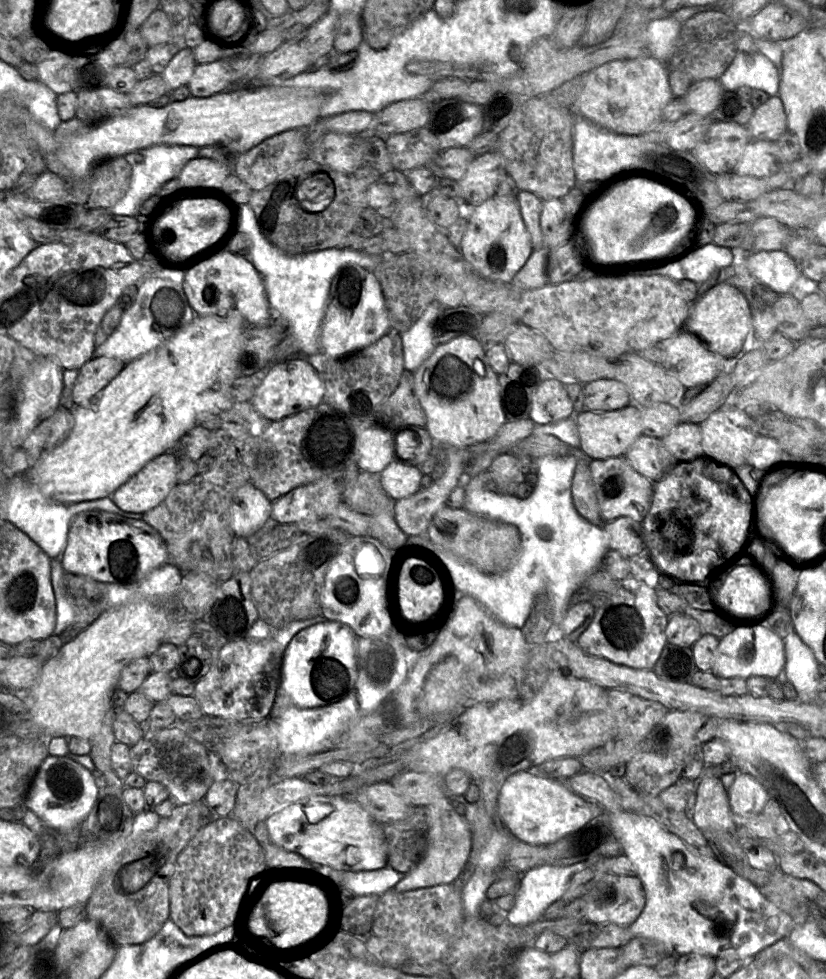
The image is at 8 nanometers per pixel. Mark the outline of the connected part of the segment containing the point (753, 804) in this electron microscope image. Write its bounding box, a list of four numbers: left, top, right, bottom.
[728,772,768,816]

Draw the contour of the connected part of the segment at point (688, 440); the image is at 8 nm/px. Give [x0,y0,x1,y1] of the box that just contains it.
[662,423,704,462]

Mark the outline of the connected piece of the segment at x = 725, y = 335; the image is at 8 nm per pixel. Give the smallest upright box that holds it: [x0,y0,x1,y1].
[684,283,753,359]

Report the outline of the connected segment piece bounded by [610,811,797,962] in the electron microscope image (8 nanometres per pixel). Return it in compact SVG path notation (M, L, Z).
M619 811L610 813L611 823L616 837L623 845L624 854L629 858L636 870L636 876L641 880L645 892L645 906L639 917L629 925L633 937L648 938L662 944L669 954L677 956L697 953L713 958L740 959L748 961L755 957L760 951L775 942L788 938L797 922L786 912L780 910L769 901L761 891L751 882L737 875L728 865L722 863L718 858L708 857L691 851L691 849L678 836L667 831L656 819L630 811Z

